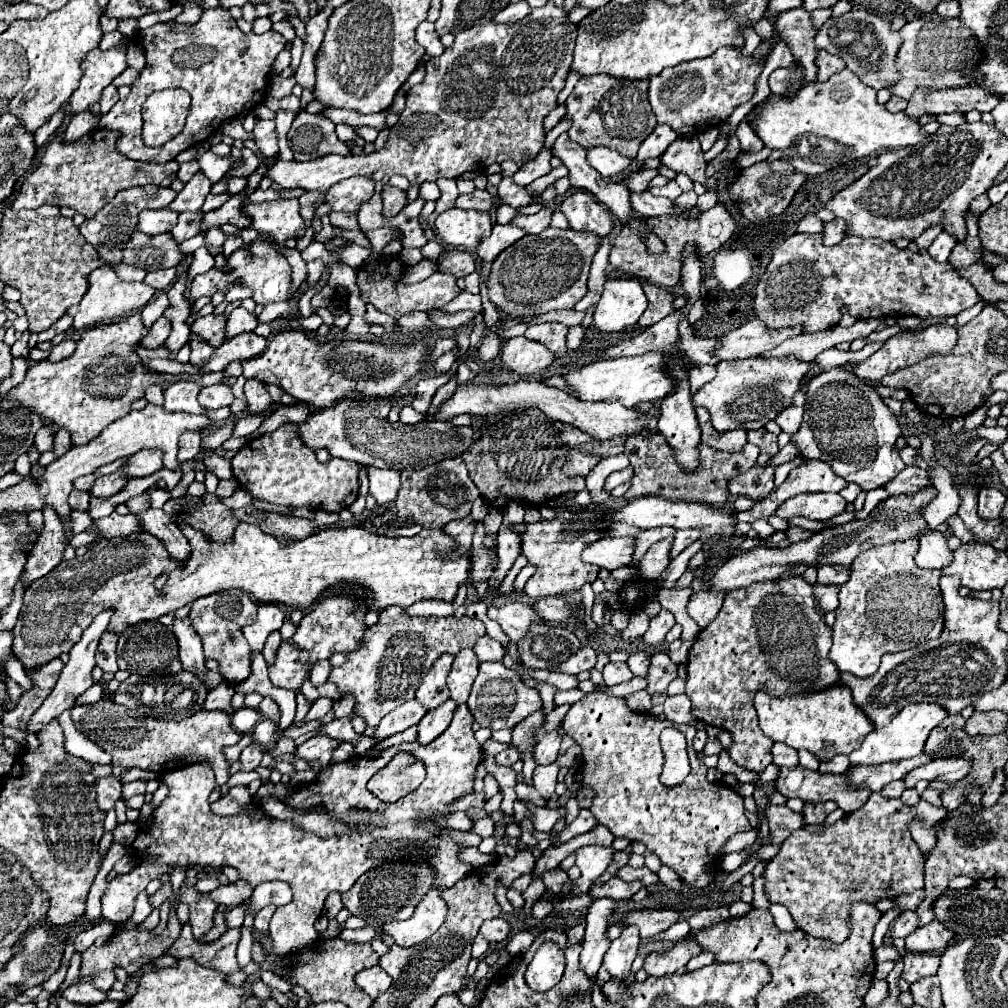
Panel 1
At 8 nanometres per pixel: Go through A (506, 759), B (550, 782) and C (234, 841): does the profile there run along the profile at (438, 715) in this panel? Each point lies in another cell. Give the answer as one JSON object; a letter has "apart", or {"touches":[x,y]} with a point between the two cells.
{"A":"apart","B":"apart","C":{"touches":[442,732]}}

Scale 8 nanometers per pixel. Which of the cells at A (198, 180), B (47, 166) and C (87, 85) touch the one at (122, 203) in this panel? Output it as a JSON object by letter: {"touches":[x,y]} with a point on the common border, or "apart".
{"A":{"touches":[172,200]},"B":{"touches":[125,189]},"C":"apart"}

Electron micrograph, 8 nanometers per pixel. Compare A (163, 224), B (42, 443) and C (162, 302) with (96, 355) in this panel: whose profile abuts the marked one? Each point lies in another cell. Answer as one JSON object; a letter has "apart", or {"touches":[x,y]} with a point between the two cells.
{"A":"apart","B":{"touches":[51,422]},"C":{"touches":[142,321]}}

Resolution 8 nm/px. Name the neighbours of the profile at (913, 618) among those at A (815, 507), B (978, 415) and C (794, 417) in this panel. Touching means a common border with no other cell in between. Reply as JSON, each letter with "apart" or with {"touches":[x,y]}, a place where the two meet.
{"A":"apart","B":"apart","C":"apart"}

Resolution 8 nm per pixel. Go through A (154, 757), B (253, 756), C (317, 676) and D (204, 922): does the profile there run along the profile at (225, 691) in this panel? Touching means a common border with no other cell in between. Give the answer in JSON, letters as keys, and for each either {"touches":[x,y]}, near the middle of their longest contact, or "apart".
{"A":{"touches":[217,709]},"B":"apart","C":"apart","D":"apart"}

